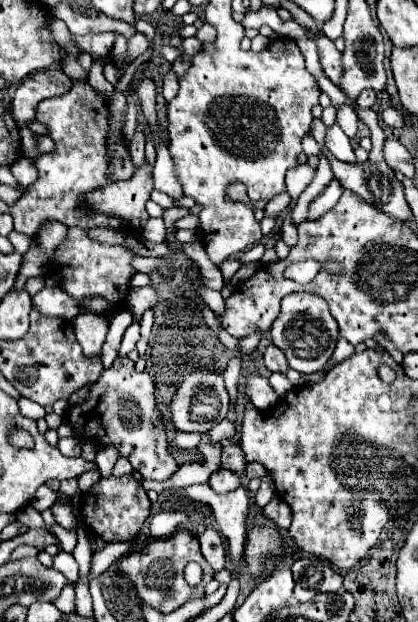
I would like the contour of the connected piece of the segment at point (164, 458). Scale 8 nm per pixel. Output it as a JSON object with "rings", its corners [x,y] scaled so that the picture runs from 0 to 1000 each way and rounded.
{"rings":[[[280,572],[266,592],[218,621],[208,640],[184,653],[165,653],[160,678],[184,707],[218,711],[237,720],[280,720],[285,733],[299,733],[347,768],[390,775],[423,759],[423,743],[404,730],[390,669],[371,646],[371,617],[352,598],[323,598],[323,582],[304,572]]]}

